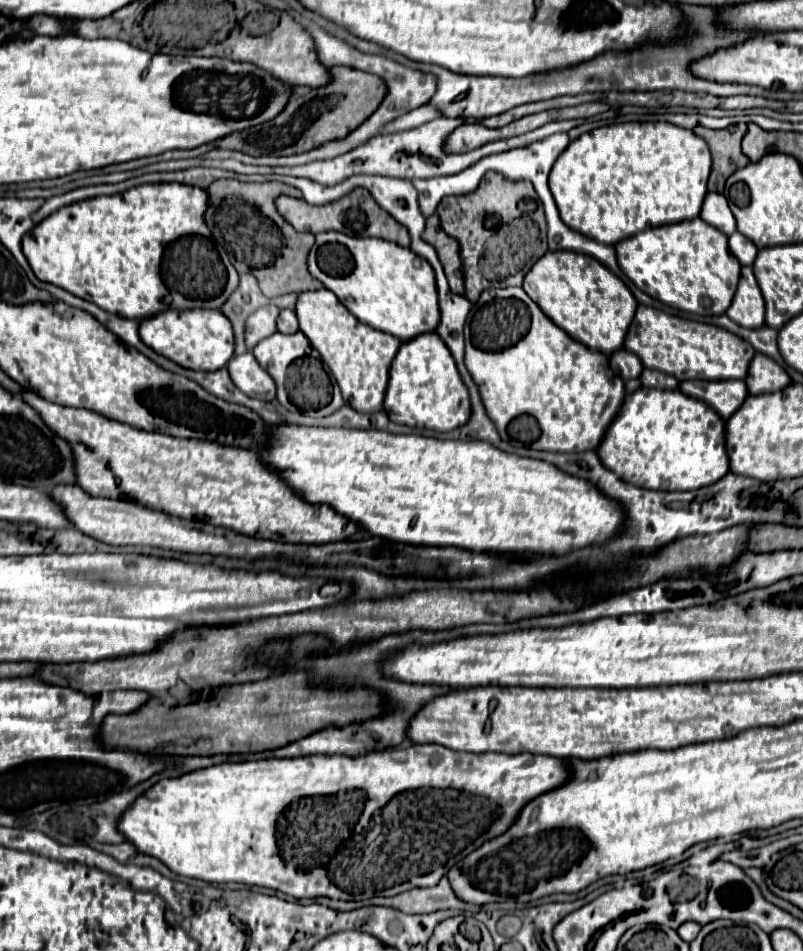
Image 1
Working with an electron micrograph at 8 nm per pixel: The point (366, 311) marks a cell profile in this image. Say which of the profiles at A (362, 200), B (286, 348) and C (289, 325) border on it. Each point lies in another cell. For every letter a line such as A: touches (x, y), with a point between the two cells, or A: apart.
A: touches (363, 236)
B: apart
C: apart

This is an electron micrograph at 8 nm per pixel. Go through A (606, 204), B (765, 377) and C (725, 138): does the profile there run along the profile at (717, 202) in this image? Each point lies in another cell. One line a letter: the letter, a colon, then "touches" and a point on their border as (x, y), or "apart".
A: touches (702, 203)
B: apart
C: touches (716, 192)

